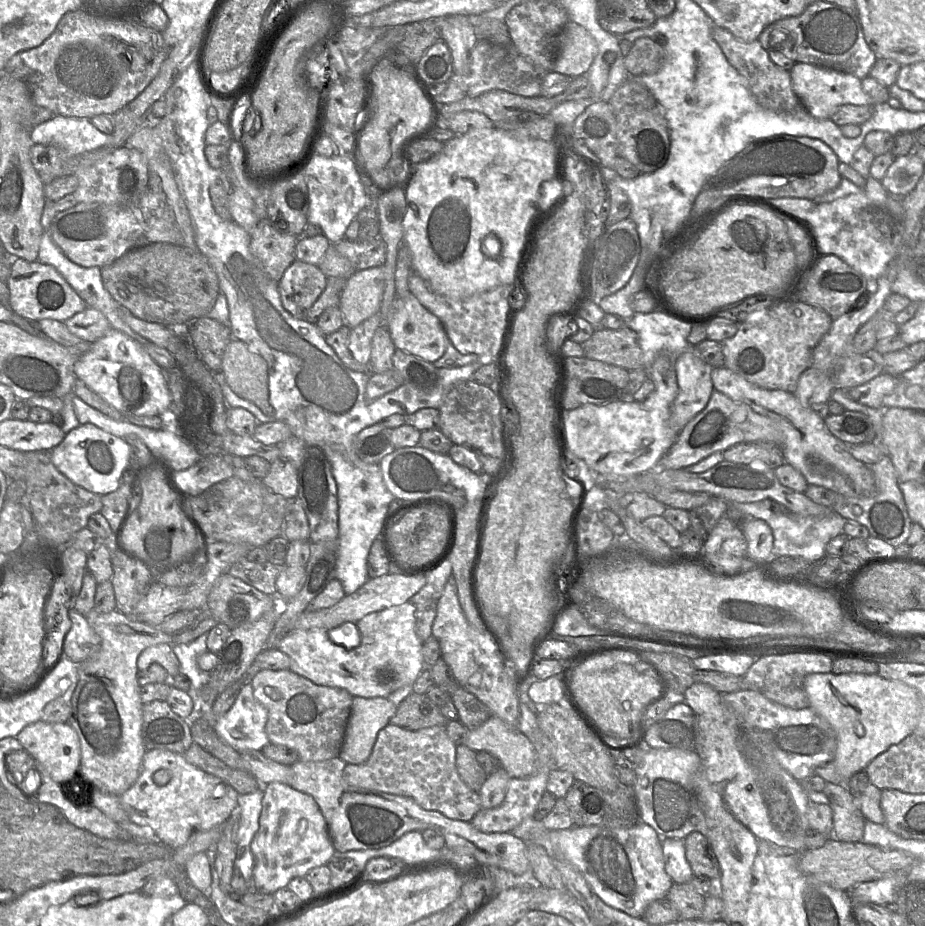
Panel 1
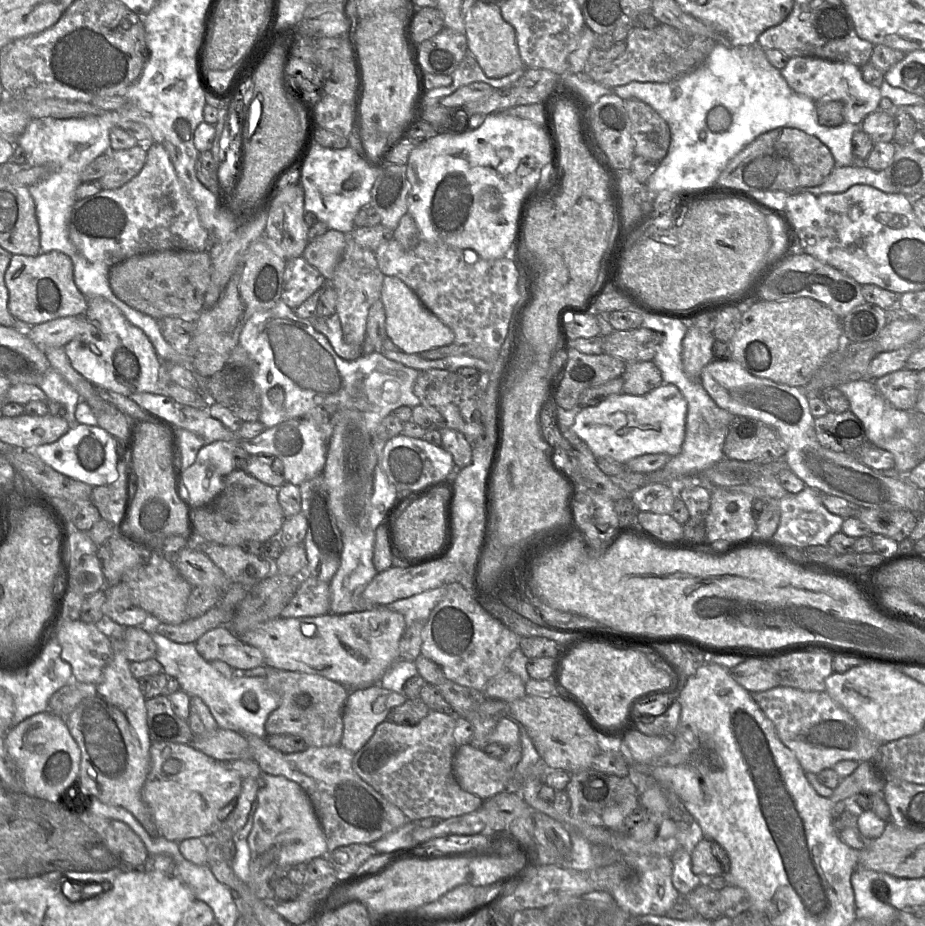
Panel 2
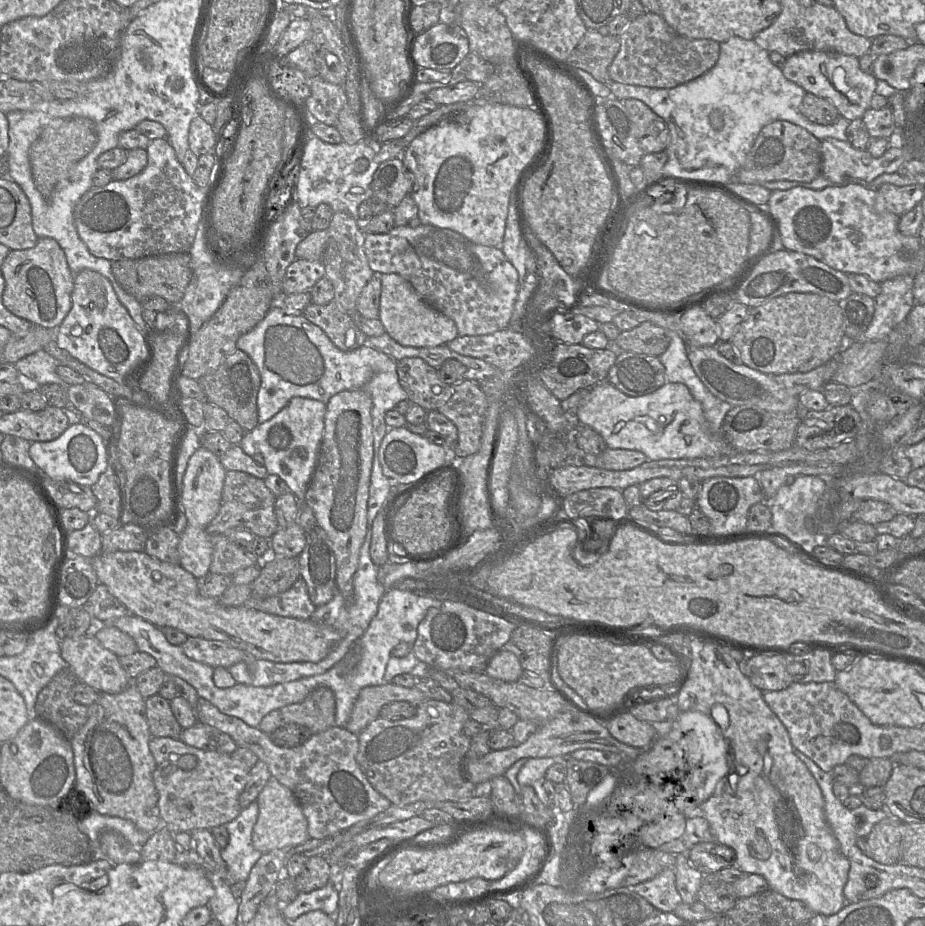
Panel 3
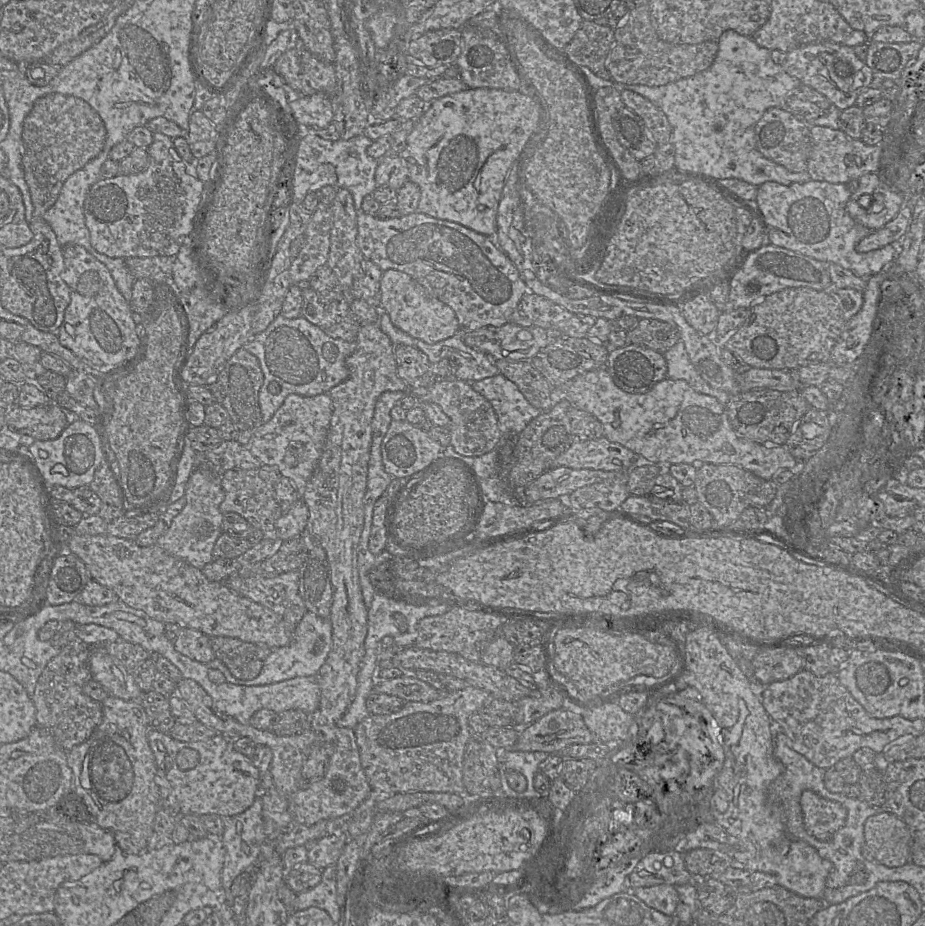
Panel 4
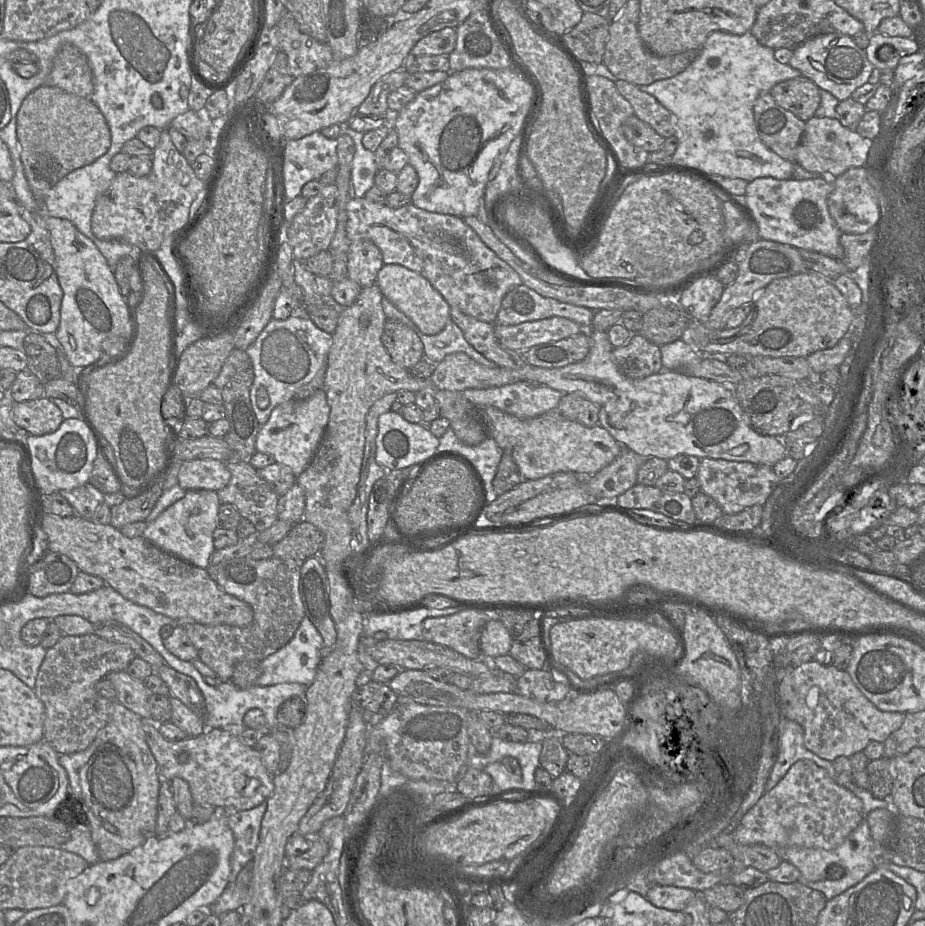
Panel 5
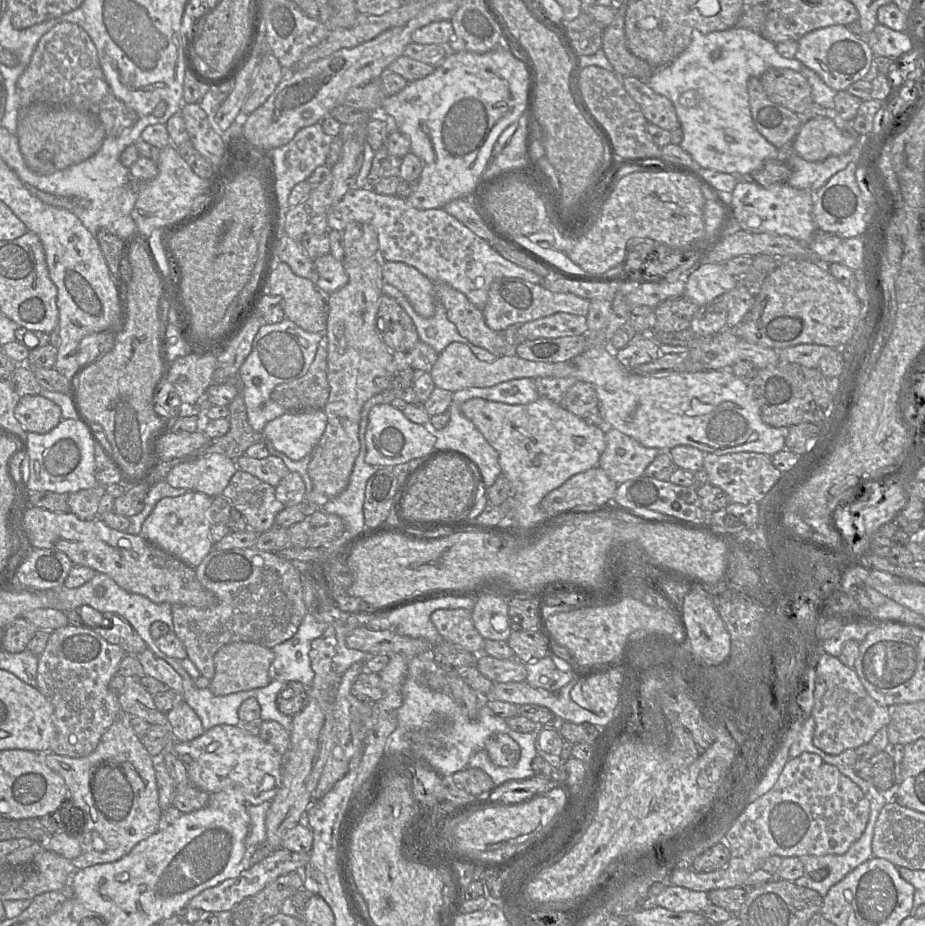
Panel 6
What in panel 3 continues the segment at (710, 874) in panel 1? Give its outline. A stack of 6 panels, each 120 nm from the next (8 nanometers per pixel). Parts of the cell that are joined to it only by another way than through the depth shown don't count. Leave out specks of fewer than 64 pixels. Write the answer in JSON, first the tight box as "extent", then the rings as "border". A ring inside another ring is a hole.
{"extent":[687,841,736,876],"border":[[[716,841],[696,844],[688,851],[687,857],[704,876],[736,866],[735,851]]]}

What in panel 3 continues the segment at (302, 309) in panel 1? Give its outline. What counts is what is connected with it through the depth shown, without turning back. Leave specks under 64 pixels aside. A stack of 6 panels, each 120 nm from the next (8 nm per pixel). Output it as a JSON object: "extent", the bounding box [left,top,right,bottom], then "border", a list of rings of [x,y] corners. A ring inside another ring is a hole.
{"extent":[282,259,326,294],"border":[[[296,259],[286,270],[282,293],[297,294],[309,291],[324,276],[326,272],[321,260]]]}

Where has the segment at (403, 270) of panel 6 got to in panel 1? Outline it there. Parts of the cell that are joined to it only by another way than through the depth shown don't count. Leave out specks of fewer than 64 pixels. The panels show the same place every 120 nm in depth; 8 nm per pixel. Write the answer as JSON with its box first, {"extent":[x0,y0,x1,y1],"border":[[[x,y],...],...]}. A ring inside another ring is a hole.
{"extent":[388,292,449,362],"border":[[[411,292],[407,296],[396,296],[394,299],[388,329],[396,349],[405,350],[429,362],[438,360],[449,342],[440,319],[424,307]]]}

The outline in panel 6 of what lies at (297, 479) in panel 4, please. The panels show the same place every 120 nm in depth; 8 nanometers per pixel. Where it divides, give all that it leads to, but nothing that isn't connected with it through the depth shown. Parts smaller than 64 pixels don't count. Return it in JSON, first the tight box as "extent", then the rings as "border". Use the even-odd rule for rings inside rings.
{"extent":[263,409,327,461],"border":[[[324,409],[313,411],[287,411],[284,415],[268,422],[263,429],[263,438],[268,439],[274,448],[294,461],[311,455],[321,439],[327,425]]]}

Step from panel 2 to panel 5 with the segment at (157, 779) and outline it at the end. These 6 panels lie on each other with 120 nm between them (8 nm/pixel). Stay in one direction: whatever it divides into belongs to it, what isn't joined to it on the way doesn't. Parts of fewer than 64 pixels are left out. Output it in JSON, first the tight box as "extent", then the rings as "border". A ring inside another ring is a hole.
{"extent":[142,720,274,811],"border":[[[143,720],[142,728],[146,742],[158,764],[160,784],[161,781],[171,782],[175,777],[185,780],[189,785],[193,803],[230,811],[243,811],[260,805],[274,790],[273,776],[267,772],[256,749],[244,745],[233,729],[206,729],[196,737],[169,741],[160,734],[158,726],[152,721]]]}

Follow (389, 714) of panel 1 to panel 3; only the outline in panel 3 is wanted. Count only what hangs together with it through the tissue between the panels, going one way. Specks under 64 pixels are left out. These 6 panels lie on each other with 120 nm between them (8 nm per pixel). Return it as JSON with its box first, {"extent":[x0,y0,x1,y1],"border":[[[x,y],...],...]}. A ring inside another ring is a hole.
{"extent":[345,683,427,735],"border":[[[394,683],[362,688],[355,700],[345,728],[359,735],[371,722],[379,717],[380,709],[393,701],[407,701],[414,705],[427,700],[426,695],[413,687],[403,687]]]}

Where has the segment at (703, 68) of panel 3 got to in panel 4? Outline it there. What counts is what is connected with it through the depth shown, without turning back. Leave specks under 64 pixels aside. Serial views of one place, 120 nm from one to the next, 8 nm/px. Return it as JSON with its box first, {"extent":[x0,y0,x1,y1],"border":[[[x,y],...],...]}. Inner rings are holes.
{"extent":[606,2,718,86],"border":[[[644,2],[629,10],[614,32],[614,44],[607,57],[606,69],[621,84],[662,86],[708,69],[718,52],[717,41],[700,44],[674,44],[661,40],[651,24],[649,7]]]}

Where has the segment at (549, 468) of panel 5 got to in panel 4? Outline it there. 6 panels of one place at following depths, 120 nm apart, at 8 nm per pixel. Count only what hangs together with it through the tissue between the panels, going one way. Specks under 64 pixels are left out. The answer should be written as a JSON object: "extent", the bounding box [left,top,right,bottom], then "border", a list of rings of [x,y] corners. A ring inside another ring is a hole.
{"extent":[552,436,638,472],"border":[[[603,436],[593,440],[575,440],[552,462],[552,468],[565,466],[572,469],[629,472],[638,457],[635,452]]]}

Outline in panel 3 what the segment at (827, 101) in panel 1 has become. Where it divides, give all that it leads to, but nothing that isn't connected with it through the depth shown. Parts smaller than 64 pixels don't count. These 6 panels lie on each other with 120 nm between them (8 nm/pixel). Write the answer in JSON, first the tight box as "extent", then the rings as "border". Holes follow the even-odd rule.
{"extent":[782,51,877,121],"border":[[[803,51],[793,54],[787,57],[782,72],[788,80],[801,86],[806,92],[832,102],[841,116],[849,121],[863,118],[870,108],[877,85],[875,76],[860,68],[859,58],[835,52]]]}

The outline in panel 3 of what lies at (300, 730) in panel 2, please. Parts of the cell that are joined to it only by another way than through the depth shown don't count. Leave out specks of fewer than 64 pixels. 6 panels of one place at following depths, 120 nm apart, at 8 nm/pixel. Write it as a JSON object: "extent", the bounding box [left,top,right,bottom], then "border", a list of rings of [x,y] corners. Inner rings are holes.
{"extent":[258,686,336,734],"border":[[[325,686],[313,689],[303,701],[273,710],[265,715],[258,729],[270,734],[282,725],[295,723],[308,728],[311,734],[335,725],[336,701],[333,691]]]}

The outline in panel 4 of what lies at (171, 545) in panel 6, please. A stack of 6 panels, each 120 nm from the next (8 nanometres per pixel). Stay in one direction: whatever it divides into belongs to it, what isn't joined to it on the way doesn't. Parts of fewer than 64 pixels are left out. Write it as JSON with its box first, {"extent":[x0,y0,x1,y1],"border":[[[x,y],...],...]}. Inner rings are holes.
{"extent":[157,464,225,570],"border":[[[202,464],[193,470],[186,485],[185,506],[173,519],[166,533],[157,541],[157,545],[169,554],[199,570],[203,570],[214,560],[214,546],[218,537],[223,533],[223,514],[220,504],[223,502],[225,494],[222,488],[222,473],[214,470],[211,464]]]}

